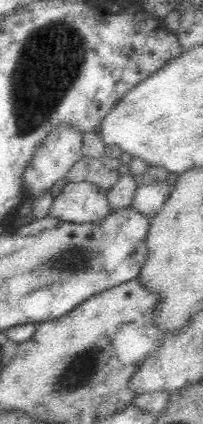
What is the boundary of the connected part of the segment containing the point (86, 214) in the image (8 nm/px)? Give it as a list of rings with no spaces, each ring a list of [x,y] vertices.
[[[86,180],[68,181],[60,194],[56,194],[49,215],[80,224],[100,220],[111,210],[107,196],[99,190],[98,185]]]

